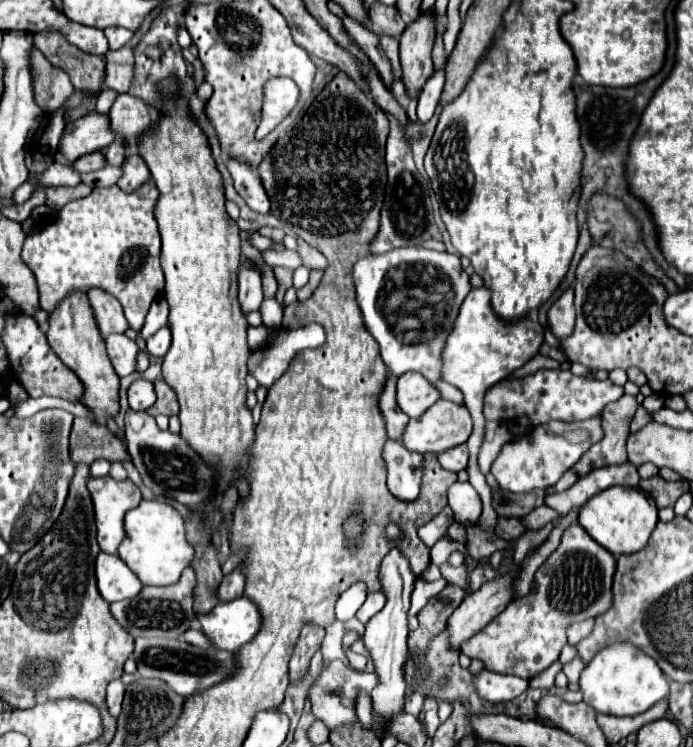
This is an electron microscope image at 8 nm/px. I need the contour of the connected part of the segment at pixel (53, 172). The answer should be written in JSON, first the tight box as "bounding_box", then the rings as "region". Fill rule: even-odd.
{"bounding_box":[37,163,81,187],"region":[[[53,163],[47,171],[43,171],[41,179],[37,179],[37,183],[45,187],[76,186],[80,182],[81,179],[73,171],[69,171],[67,167],[59,167],[57,163]]]}

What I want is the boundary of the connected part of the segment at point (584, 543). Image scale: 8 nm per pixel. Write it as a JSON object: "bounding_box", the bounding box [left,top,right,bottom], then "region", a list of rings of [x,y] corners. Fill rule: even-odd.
{"bounding_box":[461,523,615,679],"region":[[[579,523],[569,525],[563,531],[561,545],[537,569],[529,595],[511,601],[487,627],[461,643],[461,653],[481,659],[489,671],[533,679],[559,659],[571,623],[597,617],[613,605],[613,575],[615,557],[597,545]]]}

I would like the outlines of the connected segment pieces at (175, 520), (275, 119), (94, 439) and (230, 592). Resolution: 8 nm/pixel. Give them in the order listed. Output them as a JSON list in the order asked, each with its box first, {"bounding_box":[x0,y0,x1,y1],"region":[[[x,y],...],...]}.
[{"bounding_box":[117,501,193,585],"region":[[[141,501],[139,507],[127,511],[125,515],[125,539],[121,541],[117,555],[143,585],[173,585],[181,577],[181,571],[189,565],[193,549],[185,537],[185,523],[171,505]]]},{"bounding_box":[255,77,299,139],"region":[[[289,77],[271,79],[265,89],[265,105],[261,113],[261,123],[255,131],[255,139],[263,139],[265,135],[269,135],[277,127],[277,123],[281,123],[281,119],[295,107],[297,97],[299,89]]]},{"bounding_box":[71,417,129,463],"region":[[[77,417],[73,421],[71,429],[71,459],[73,463],[93,463],[95,459],[107,459],[107,461],[125,461],[129,459],[129,453],[125,445],[109,433],[105,425],[99,425],[91,419]]]},{"bounding_box":[217,565,245,601],"region":[[[239,565],[229,575],[223,577],[217,595],[221,601],[233,601],[233,599],[241,597],[243,591],[245,591],[245,573],[241,571],[241,565]]]}]

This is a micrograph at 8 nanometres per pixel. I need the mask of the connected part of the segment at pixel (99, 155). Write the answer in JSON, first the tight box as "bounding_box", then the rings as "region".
{"bounding_box":[75,151,107,173],"region":[[[97,151],[97,153],[89,153],[89,155],[83,155],[81,159],[75,161],[75,167],[83,173],[89,173],[89,171],[97,171],[97,169],[103,169],[107,165],[105,161],[105,153],[103,151]]]}

